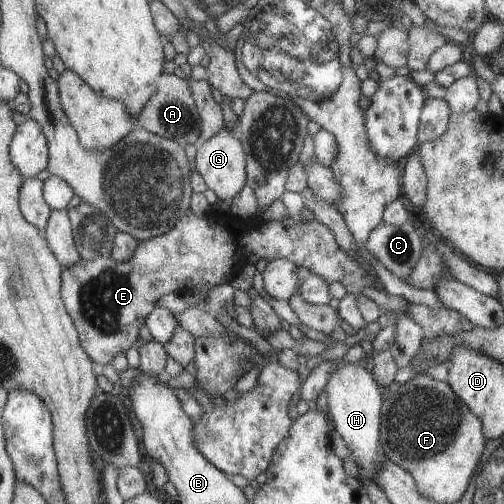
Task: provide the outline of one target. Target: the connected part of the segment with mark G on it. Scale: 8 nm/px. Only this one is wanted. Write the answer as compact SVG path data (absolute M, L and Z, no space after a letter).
M222 128L215 136L196 146L192 160L194 169L202 176L206 188L212 190L219 201L231 201L245 184L246 170L243 170L243 166L246 166L246 156L241 152L241 145L226 128Z

